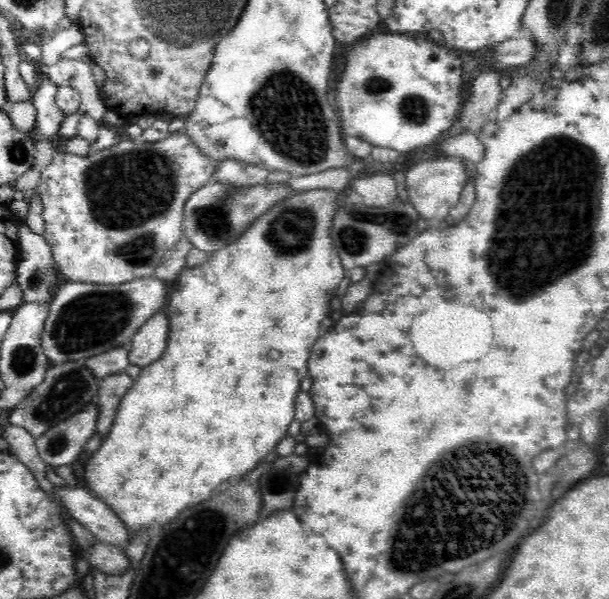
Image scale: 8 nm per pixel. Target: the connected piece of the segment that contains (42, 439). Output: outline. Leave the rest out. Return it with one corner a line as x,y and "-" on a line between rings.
95,400
68,419
53,425
36,440
40,457
48,466
67,466
79,458
85,443
96,434
99,407

